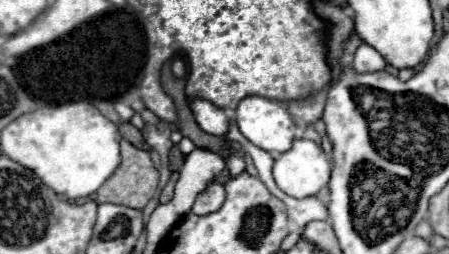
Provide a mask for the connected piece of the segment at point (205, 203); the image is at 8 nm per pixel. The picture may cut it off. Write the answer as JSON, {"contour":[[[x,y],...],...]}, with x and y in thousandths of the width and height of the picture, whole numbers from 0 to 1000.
{"contour":[[[474,713],[474,720],[461,728],[457,752],[448,752],[439,768],[425,831],[439,839],[439,846],[461,846],[461,839],[483,831],[497,807],[497,791],[501,791],[501,744],[497,744],[497,728]]]}

